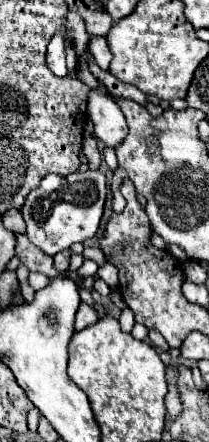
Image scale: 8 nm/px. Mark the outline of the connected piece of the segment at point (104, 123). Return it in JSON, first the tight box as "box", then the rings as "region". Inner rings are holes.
{"box":[88,84,128,148],"region":[[[104,84],[88,94],[88,118],[94,124],[94,136],[106,146],[116,148],[128,134],[126,118]]]}

